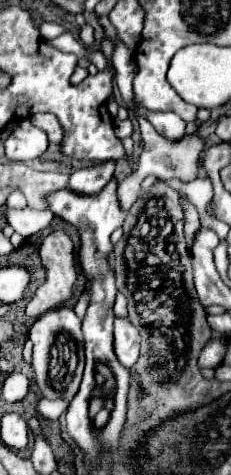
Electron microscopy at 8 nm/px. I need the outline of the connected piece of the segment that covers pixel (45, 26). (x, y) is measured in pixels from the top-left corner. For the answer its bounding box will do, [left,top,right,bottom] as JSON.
[39,22,67,40]

